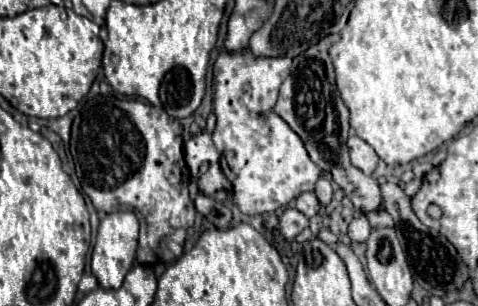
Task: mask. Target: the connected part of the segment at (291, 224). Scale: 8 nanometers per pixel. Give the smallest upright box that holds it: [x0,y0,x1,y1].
[280,208,308,242]

